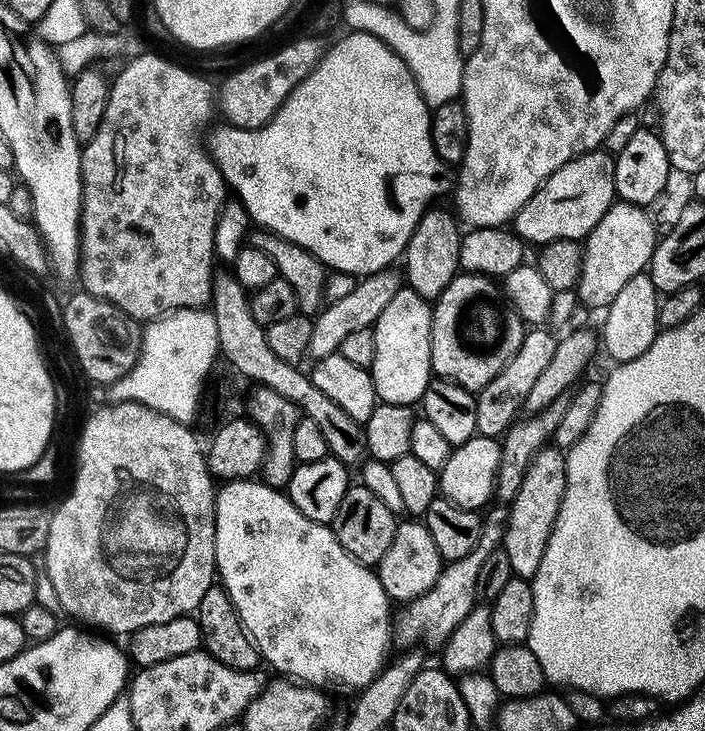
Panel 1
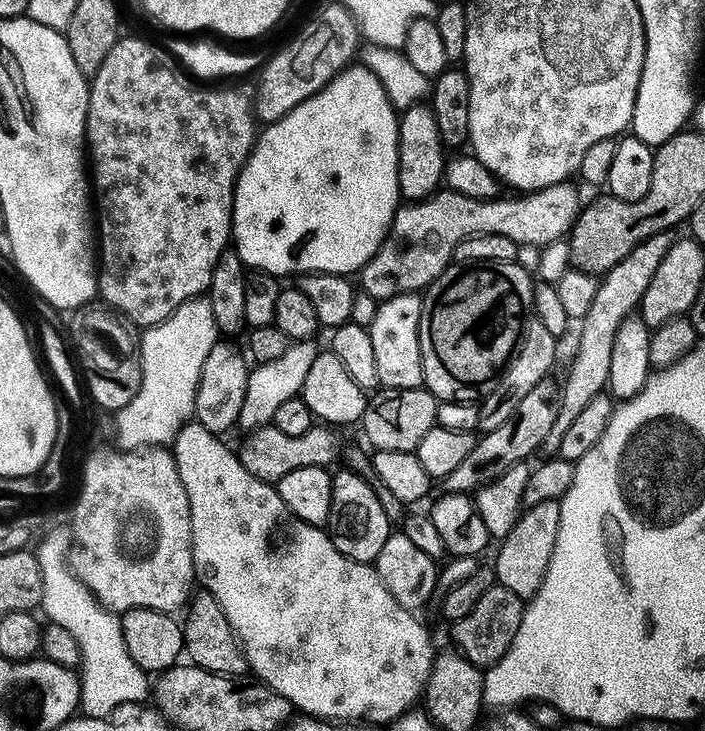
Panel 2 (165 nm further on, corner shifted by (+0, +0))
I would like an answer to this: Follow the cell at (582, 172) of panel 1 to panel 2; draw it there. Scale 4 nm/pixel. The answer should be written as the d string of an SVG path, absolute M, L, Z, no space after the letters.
M572 182L546 186L536 192L512 194L512 197L506 194L501 198L484 200L466 197L451 190L440 190L423 200L408 202L397 208L396 216L392 219L392 227L388 229L384 243L358 273L359 287L377 301L388 300L397 292L419 293L444 273L445 268L453 263L452 252L455 248L472 236L502 234L513 240L517 246L545 246L567 237L581 213L580 192Z

